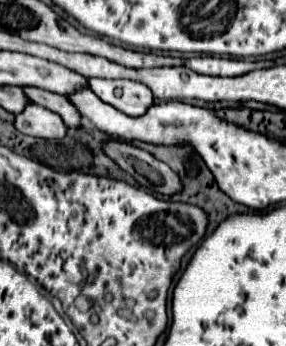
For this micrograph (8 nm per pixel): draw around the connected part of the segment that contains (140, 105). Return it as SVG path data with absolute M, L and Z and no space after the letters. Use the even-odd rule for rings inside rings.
M92 77L88 79L88 85L104 103L110 103L118 111L132 117L142 115L154 103L152 91L138 81Z

